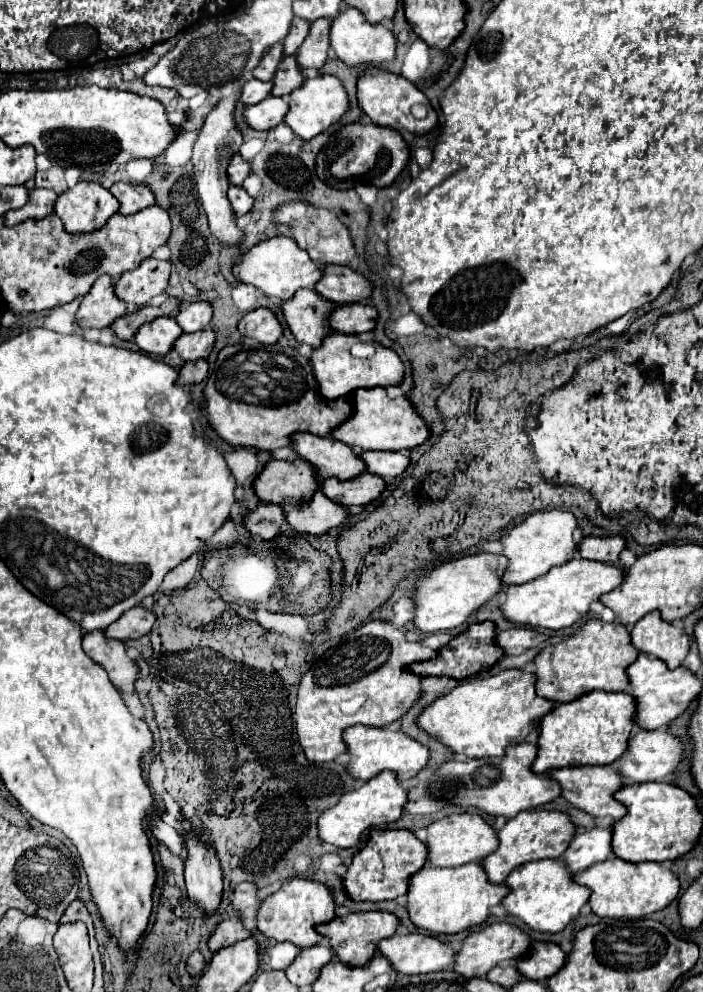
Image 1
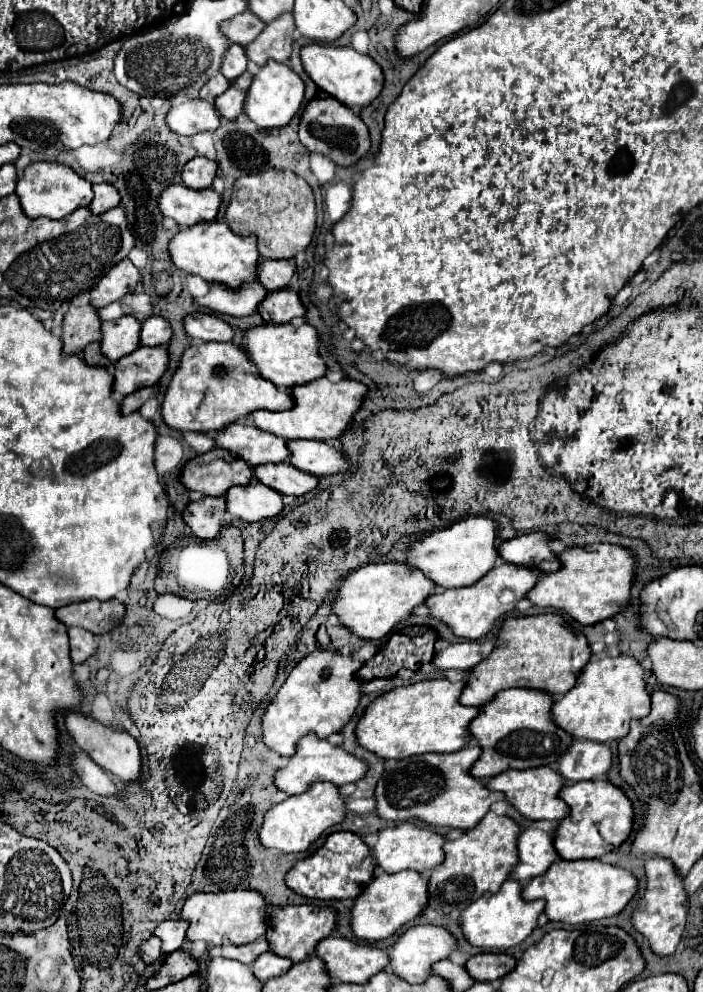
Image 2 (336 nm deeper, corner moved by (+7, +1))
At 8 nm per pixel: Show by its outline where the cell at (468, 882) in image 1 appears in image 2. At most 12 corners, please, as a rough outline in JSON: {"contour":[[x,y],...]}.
{"contour":[[417,871],[377,873],[355,899],[359,939],[391,937],[429,905]]}

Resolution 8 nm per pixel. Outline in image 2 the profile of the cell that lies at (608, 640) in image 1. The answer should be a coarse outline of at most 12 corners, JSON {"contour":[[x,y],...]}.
{"contour":[[557,613],[507,619],[459,703],[511,687],[561,697],[591,659]]}

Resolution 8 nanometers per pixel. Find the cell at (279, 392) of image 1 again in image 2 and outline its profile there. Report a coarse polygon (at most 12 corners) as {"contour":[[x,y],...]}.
{"contour":[[235,343],[183,353],[163,421],[213,435],[289,391],[261,377]]}

